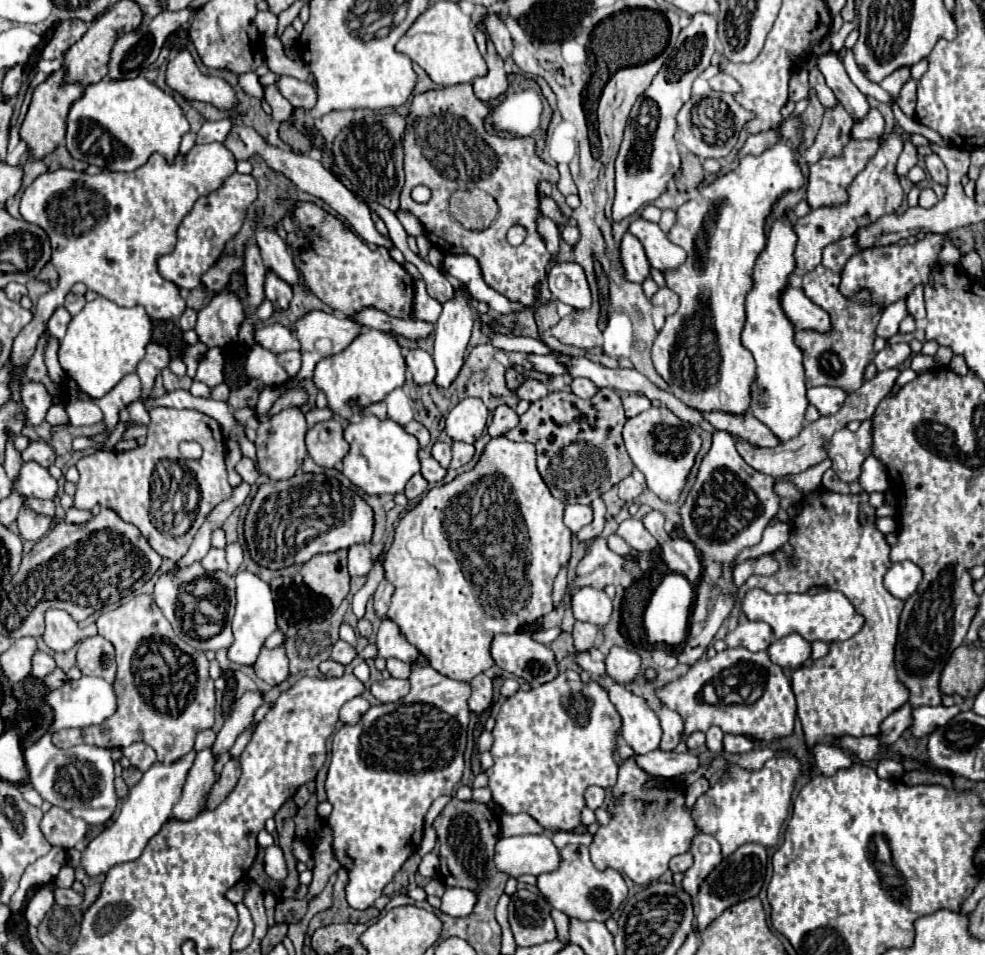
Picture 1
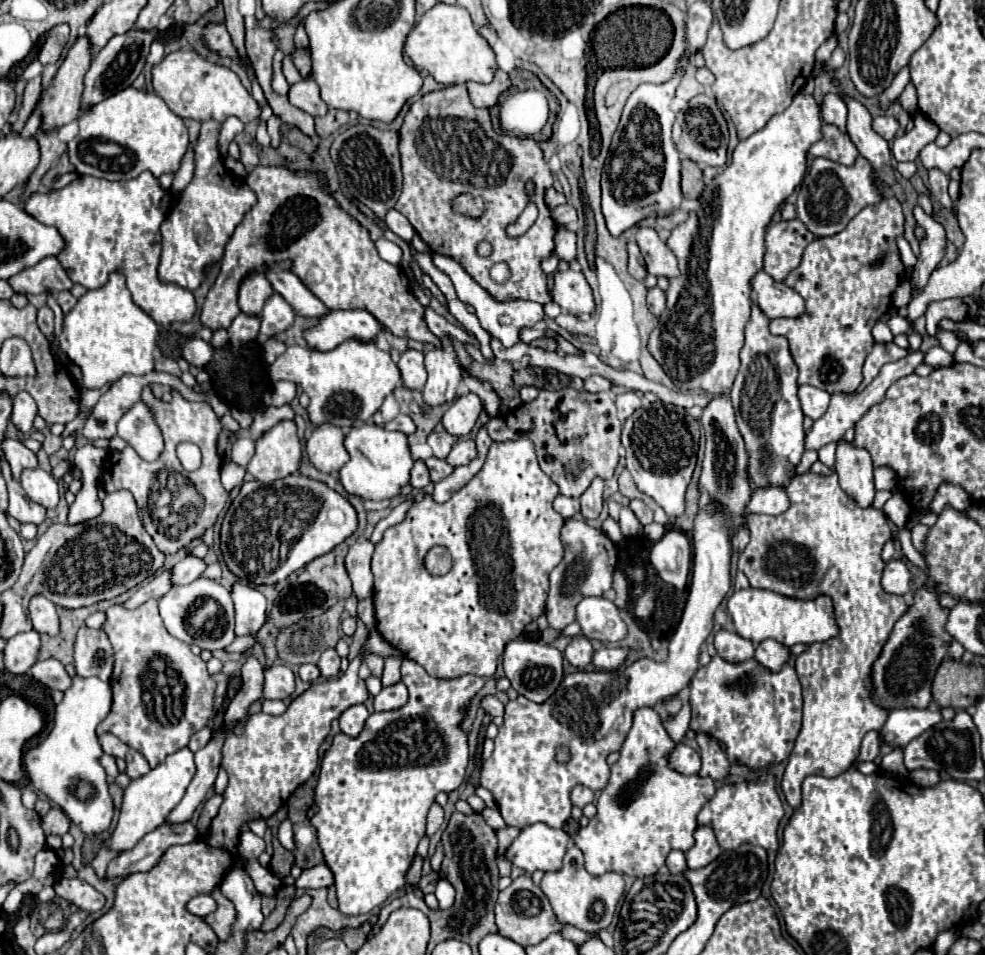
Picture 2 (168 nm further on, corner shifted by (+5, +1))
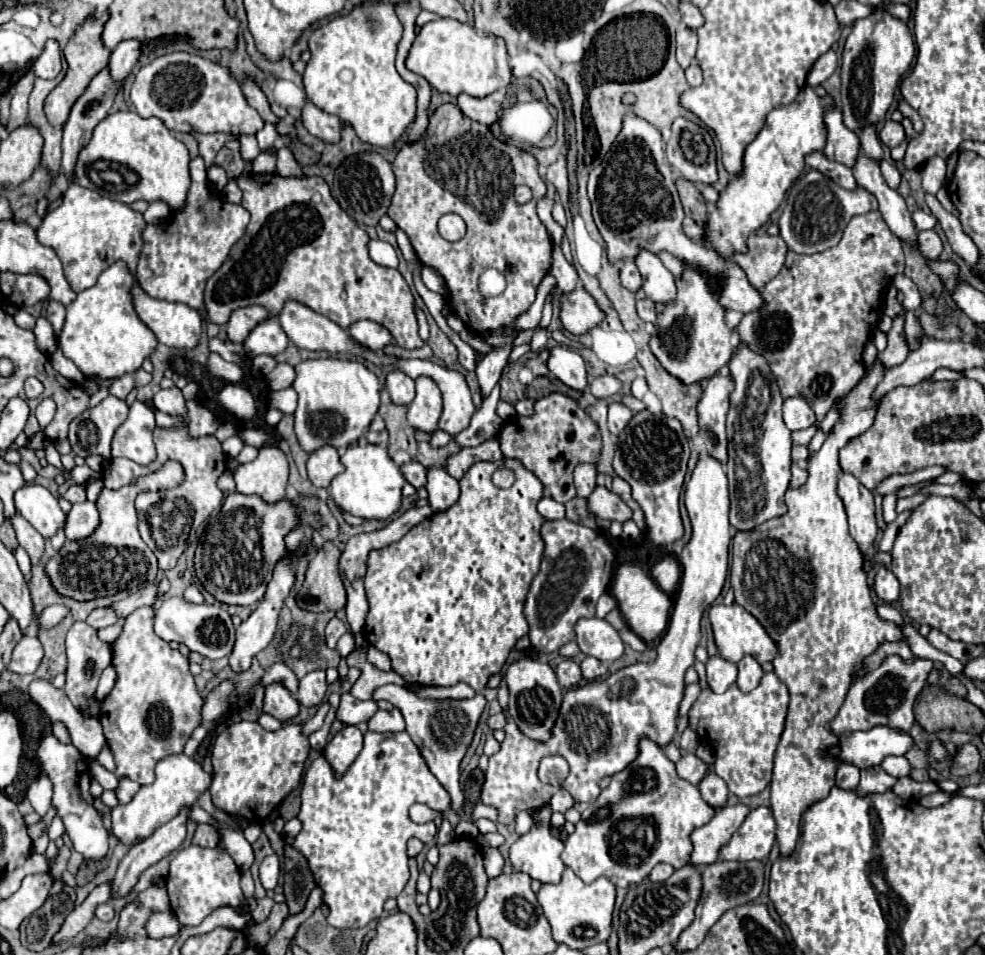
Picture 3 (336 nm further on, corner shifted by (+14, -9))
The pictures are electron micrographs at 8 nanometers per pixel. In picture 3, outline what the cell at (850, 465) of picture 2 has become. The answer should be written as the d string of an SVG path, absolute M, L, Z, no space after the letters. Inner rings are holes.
M841 474L837 492L849 516L849 532L859 544L859 550L865 554L873 546L877 536L873 494L861 482L857 482L853 474Z

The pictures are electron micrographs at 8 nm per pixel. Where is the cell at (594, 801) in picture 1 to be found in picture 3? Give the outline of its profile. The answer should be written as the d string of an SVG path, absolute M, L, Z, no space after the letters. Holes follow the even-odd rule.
M561 788L561 790L557 790L557 792L553 794L553 798L549 800L549 806L551 806L553 812L561 812L561 814L563 814L567 808L573 806L573 802L575 802L573 796L571 796L567 790Z

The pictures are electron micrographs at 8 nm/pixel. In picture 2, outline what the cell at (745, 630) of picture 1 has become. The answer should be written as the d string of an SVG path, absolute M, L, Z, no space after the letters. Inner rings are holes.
M720 630L714 636L714 646L718 650L718 654L724 660L730 662L742 662L754 656L754 644L748 638L742 638L736 632L728 632L728 630Z

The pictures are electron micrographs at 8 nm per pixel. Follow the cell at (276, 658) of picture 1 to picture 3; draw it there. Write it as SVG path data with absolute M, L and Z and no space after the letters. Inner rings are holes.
M273 684L265 688L265 706L263 712L275 716L279 722L289 722L299 714L299 702L285 690L281 684Z

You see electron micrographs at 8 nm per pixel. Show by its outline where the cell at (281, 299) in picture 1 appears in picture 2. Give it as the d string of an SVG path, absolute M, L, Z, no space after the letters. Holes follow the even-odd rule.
M272 294L262 308L262 326L258 340L264 342L274 334L284 332L286 328L290 328L292 322L294 322L292 306L280 294Z

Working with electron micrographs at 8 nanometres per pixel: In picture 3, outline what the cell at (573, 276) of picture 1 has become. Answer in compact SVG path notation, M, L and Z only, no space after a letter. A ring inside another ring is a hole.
M581 284L571 294L561 296L561 322L573 336L587 334L601 320L605 320L605 312Z

